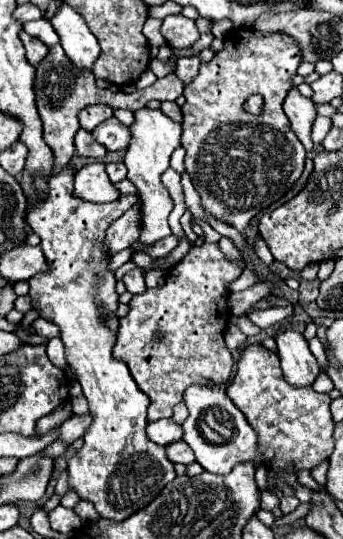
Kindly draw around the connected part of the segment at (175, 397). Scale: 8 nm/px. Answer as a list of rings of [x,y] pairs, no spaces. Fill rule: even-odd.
[[[198,244],[194,246],[172,270],[168,270],[166,284],[162,288],[150,288],[144,294],[132,296],[128,302],[130,312],[120,320],[118,340],[114,346],[114,358],[126,362],[134,382],[138,388],[150,398],[148,408],[148,420],[160,420],[160,418],[172,418],[172,408],[182,402],[182,396],[188,386],[202,384],[206,386],[212,382],[214,386],[220,386],[230,380],[232,374],[232,354],[224,344],[224,330],[228,326],[228,284],[236,280],[242,274],[244,266],[238,262],[228,260],[218,244]],[[162,330],[164,338],[158,342],[156,332]]]

